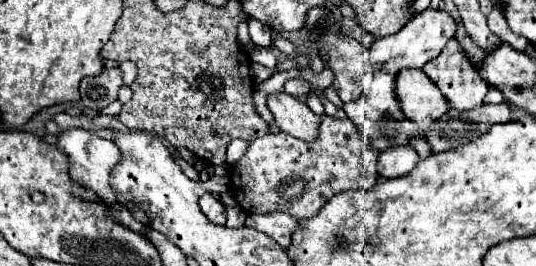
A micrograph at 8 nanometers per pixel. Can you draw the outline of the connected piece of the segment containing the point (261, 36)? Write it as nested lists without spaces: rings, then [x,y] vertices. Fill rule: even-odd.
[[[249,19],[249,33],[255,45],[259,47],[269,47],[271,45],[271,27],[257,21],[257,19]]]

